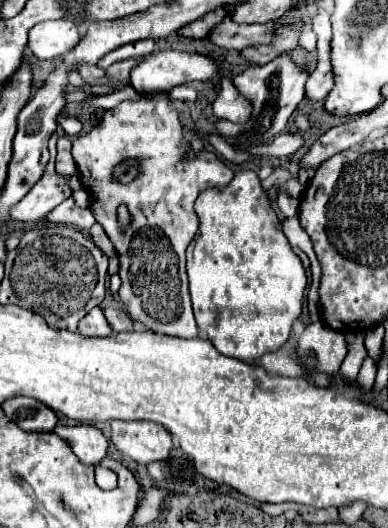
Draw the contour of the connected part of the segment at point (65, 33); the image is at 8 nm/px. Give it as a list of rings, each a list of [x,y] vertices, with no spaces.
[[[61,18],[61,20],[47,20],[29,30],[29,50],[41,58],[41,60],[51,60],[59,54],[65,54],[73,50],[79,42],[79,32],[77,26],[71,18]]]

